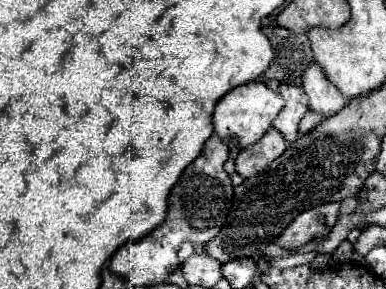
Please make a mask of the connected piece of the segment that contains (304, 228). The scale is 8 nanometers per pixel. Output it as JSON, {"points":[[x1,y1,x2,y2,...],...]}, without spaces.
{"points":[[324,203,314,209,308,209,300,213,278,237,278,245,286,249,296,249,300,245,306,245,314,237,324,237,330,233,330,229,336,223,336,217,340,213,340,203]]}

